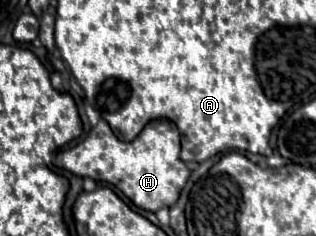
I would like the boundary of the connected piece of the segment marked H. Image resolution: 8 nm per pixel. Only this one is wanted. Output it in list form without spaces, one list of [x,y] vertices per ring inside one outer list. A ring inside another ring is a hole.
[[[99,121],[79,145],[59,151],[53,165],[73,175],[113,185],[139,209],[153,213],[161,207],[171,207],[189,177],[187,165],[179,159],[179,129],[171,121],[151,121],[131,143],[119,141],[111,127]]]

